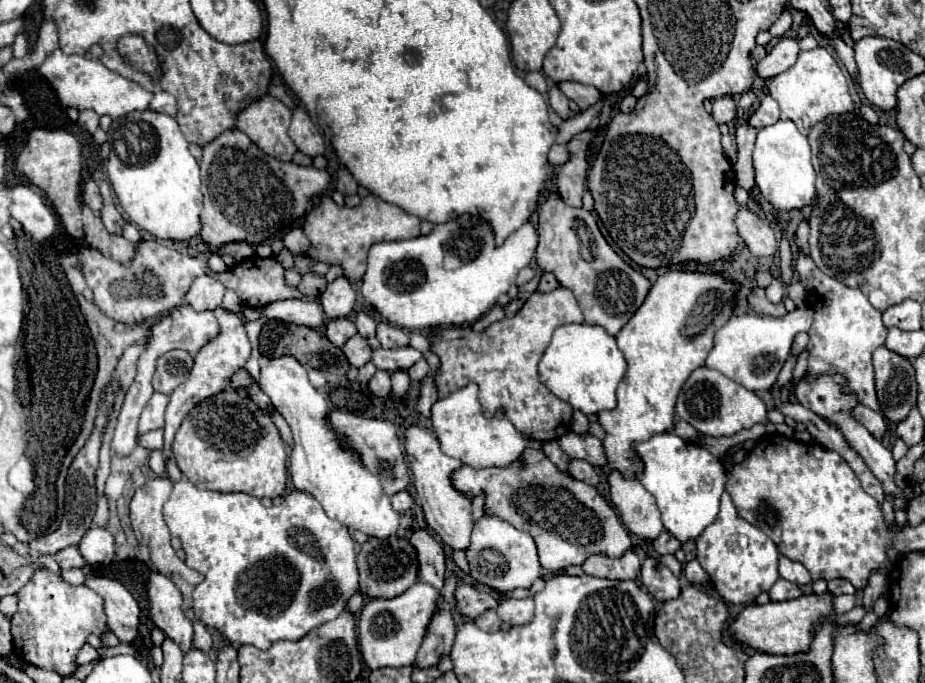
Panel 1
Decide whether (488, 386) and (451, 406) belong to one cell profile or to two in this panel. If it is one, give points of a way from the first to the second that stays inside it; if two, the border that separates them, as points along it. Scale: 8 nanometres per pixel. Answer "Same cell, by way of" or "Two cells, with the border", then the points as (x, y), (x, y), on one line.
Two cells, with the border (438, 399), (446, 398), (449, 394), (463, 389), (467, 384), (475, 383), (478, 386), (478, 399), (483, 414), (489, 418)

